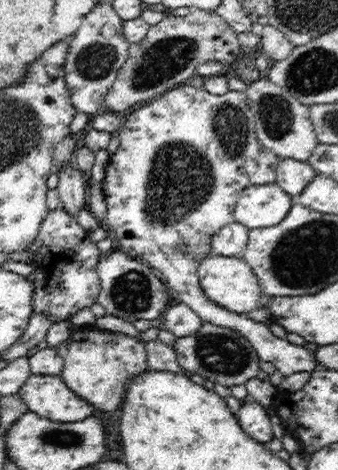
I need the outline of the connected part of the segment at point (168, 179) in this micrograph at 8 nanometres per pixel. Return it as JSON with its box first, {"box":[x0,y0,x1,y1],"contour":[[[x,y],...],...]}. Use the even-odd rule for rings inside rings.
{"box":[102,81,319,378],"contour":[[[190,81],[178,85],[177,88],[173,88],[173,90],[169,90],[169,92],[165,92],[165,94],[157,96],[155,99],[126,112],[123,115],[123,123],[117,130],[120,140],[119,146],[108,158],[105,166],[105,176],[102,181],[103,193],[105,193],[105,204],[107,205],[105,224],[107,224],[109,230],[112,232],[112,238],[116,243],[116,248],[131,254],[131,256],[136,256],[147,263],[151,268],[158,270],[163,275],[165,286],[169,292],[177,295],[179,303],[185,304],[187,307],[193,309],[193,311],[200,316],[203,323],[211,323],[220,328],[229,328],[230,330],[237,332],[240,336],[243,336],[253,345],[253,348],[257,351],[258,357],[261,360],[267,360],[271,362],[271,364],[274,364],[277,371],[281,371],[281,375],[285,378],[291,374],[295,374],[295,372],[309,372],[319,368],[313,352],[302,346],[291,344],[285,339],[273,336],[266,324],[247,317],[246,313],[239,314],[238,312],[231,312],[230,310],[211,302],[203,293],[198,276],[201,261],[211,254],[211,239],[213,236],[215,236],[221,228],[235,221],[234,206],[237,196],[241,194],[241,191],[245,190],[245,188],[251,184],[271,184],[276,182],[276,166],[278,165],[280,158],[275,153],[265,148],[257,138],[255,117],[251,112],[251,107],[245,103],[247,102],[247,98],[248,96],[244,92],[234,90],[216,95],[207,92],[205,89],[194,87]]]}

